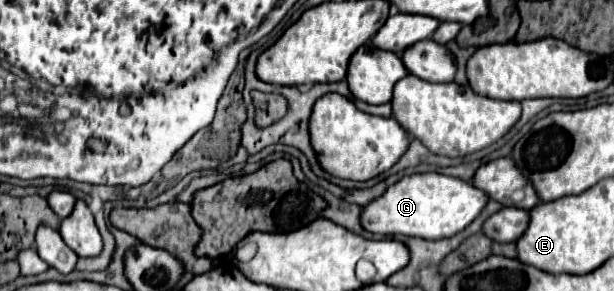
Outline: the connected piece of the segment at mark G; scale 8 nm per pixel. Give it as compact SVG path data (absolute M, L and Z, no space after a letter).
M415 173L387 187L385 193L369 201L361 211L361 227L377 235L407 235L425 239L453 237L465 229L485 207L489 197L463 179L441 173Z

